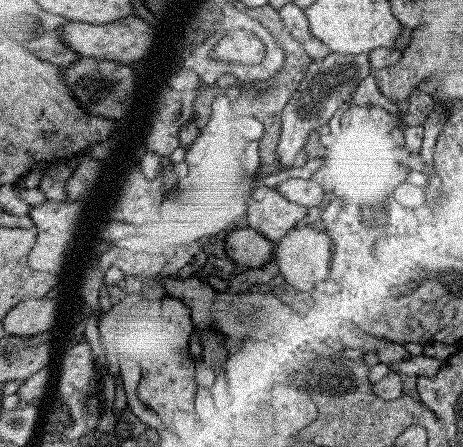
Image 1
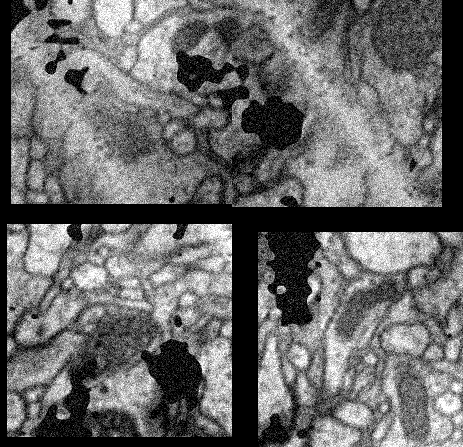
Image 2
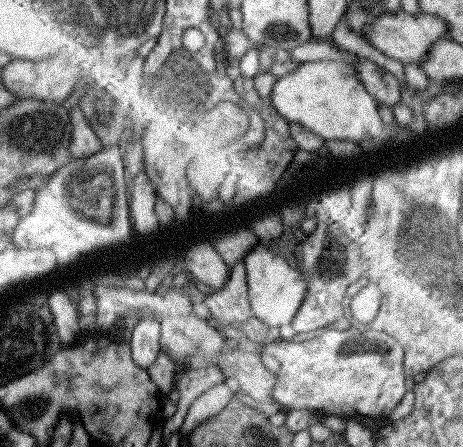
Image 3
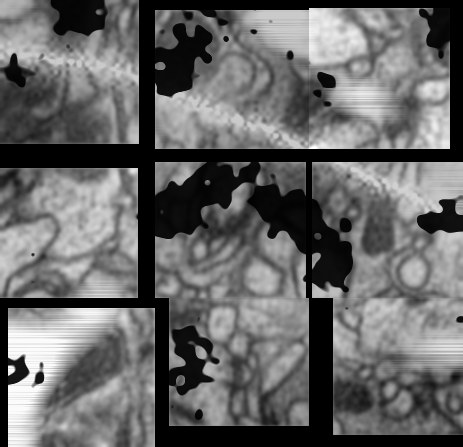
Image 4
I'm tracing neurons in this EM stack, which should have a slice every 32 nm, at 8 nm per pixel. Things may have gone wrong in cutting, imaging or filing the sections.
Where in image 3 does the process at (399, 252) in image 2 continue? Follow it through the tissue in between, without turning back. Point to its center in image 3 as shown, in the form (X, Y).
(331, 99)

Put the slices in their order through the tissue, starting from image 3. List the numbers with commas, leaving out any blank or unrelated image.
3, 4, 1, 2

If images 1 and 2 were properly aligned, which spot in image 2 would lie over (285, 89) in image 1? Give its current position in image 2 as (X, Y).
(325, 313)

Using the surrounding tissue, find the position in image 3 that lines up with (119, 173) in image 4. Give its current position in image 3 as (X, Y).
(125, 221)

